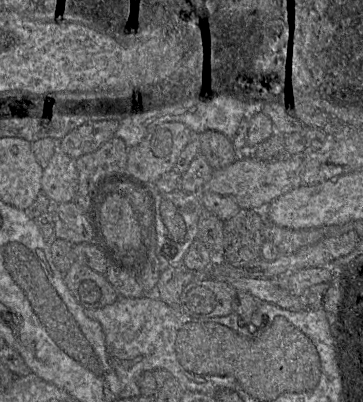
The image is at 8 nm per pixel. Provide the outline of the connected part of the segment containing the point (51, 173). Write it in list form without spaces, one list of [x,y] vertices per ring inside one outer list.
[[[57,150],[43,169],[41,191],[53,204],[74,200],[78,185],[75,159]]]

